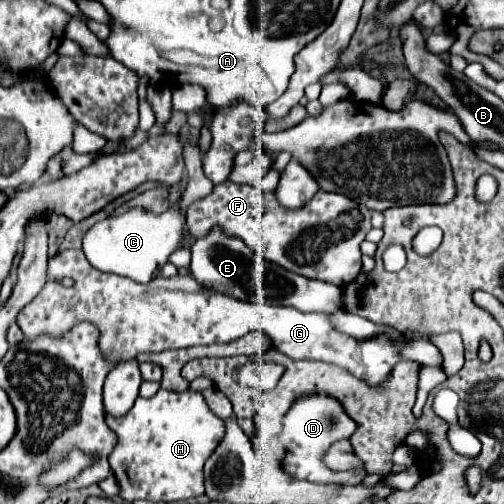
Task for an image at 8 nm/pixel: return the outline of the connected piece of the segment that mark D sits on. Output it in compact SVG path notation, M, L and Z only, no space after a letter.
M311 395L305 399L299 399L293 403L293 407L287 411L283 419L283 433L279 437L281 443L285 443L285 455L283 455L283 469L293 475L295 479L305 479L311 483L341 483L341 485L359 485L365 477L365 471L347 471L347 473L335 473L323 467L321 455L329 449L331 443L339 439L349 439L355 431L353 419L345 415L343 407L329 399L327 395Z

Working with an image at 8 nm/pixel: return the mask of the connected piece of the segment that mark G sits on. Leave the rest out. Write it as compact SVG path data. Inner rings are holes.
M69 249L61 251L55 257L49 259L49 283L43 287L43 291L29 303L25 305L19 315L17 315L17 325L25 333L27 339L35 339L41 333L47 335L61 335L69 331L75 323L81 321L91 321L99 327L101 331L101 349L105 355L113 361L123 361L123 359L135 359L137 353L141 351L165 351L165 349L181 349L181 347L193 347L193 345L211 345L211 343L229 343L233 339L239 339L251 331L263 331L271 345L285 353L291 359L311 359L311 361L323 361L337 365L357 379L365 381L367 385L377 385L383 383L393 365L399 361L397 351L393 351L393 345L385 337L377 337L373 341L355 341L349 339L347 335L341 335L329 327L329 321L325 313L301 313L293 307L277 307L277 305L265 305L265 303L249 303L249 301L239 301L233 299L225 293L217 293L213 289L201 287L195 283L193 277L189 275L175 275L175 277L155 277L149 283L133 283L131 279L119 277L119 275L109 275L93 269L89 261L85 259L83 251L79 249ZM59 277L71 277L75 279L75 285L71 289L65 289L57 283Z

